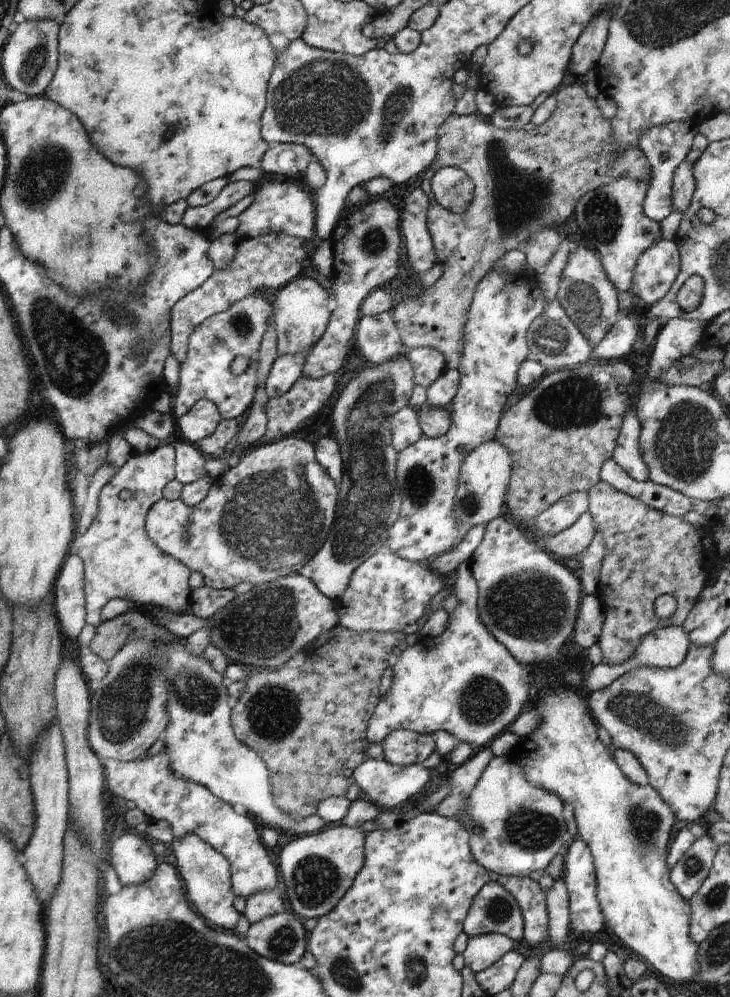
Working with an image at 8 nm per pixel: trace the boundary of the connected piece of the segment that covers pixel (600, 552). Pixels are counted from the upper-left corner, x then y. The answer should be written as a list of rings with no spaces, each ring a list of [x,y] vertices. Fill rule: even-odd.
[[[595,534],[588,548],[578,558],[579,566],[582,568],[582,579],[580,580],[584,595],[597,594],[604,553],[604,541],[600,534]]]

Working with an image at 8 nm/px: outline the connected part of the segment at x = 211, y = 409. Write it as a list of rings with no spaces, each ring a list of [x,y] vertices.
[[[200,399],[184,416],[175,419],[177,437],[194,445],[210,436],[222,418],[218,407],[211,400]]]

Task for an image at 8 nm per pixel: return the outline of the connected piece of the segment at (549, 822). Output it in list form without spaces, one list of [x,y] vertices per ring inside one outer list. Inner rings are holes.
[[[506,754],[491,758],[471,792],[471,798],[469,797],[467,802],[467,812],[464,815],[460,814],[456,820],[460,821],[469,832],[471,853],[478,864],[504,877],[527,877],[536,870],[545,870],[554,856],[558,852],[563,852],[562,846],[572,837],[567,832],[563,808],[564,802],[556,796],[556,793],[539,789],[529,783],[521,765],[512,761]],[[474,826],[480,826],[482,833],[472,832]]]

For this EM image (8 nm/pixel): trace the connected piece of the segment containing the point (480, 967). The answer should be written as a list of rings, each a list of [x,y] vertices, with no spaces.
[[[498,933],[470,937],[462,954],[465,966],[473,973],[486,970],[496,964],[504,953],[512,951],[512,943],[512,939]]]

